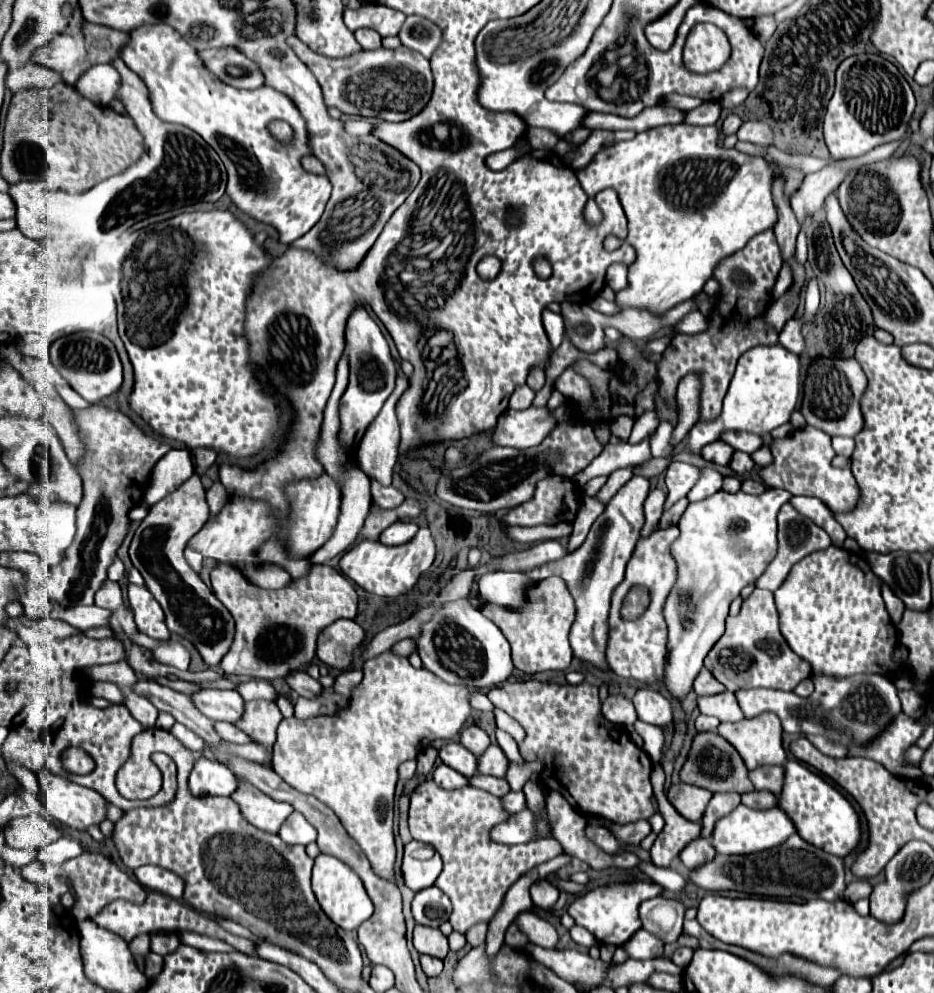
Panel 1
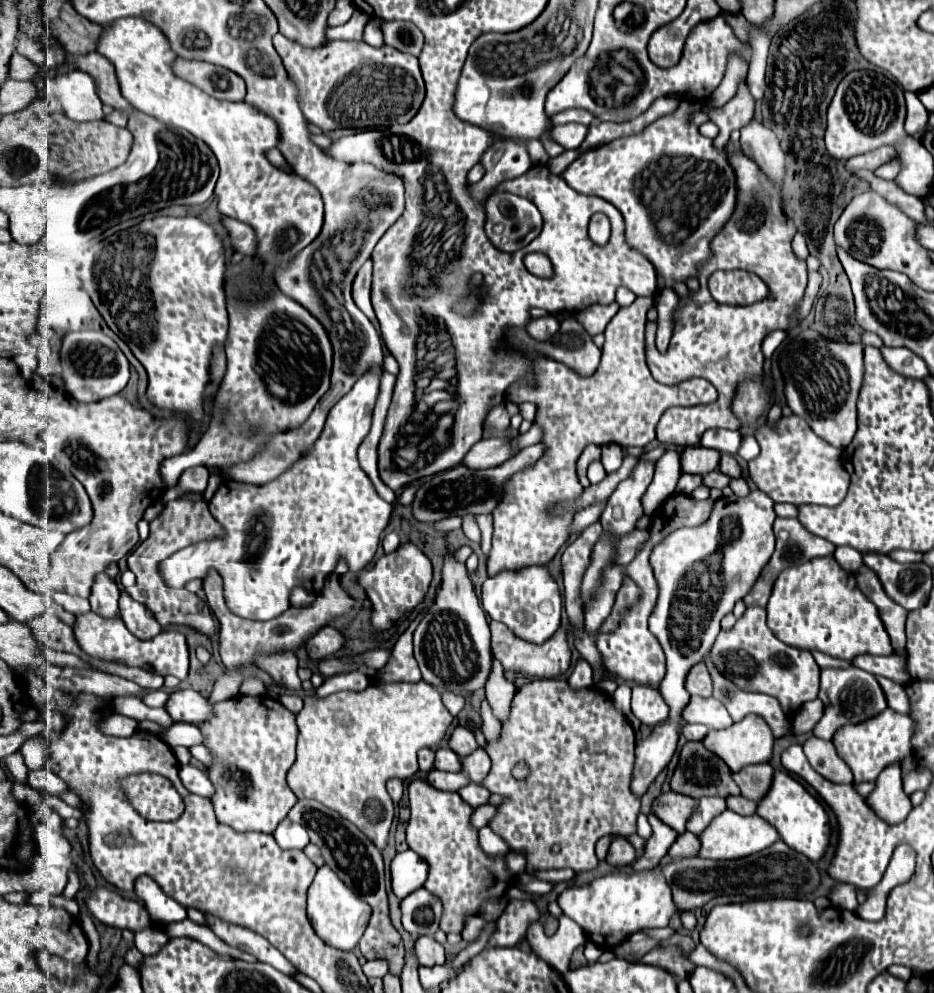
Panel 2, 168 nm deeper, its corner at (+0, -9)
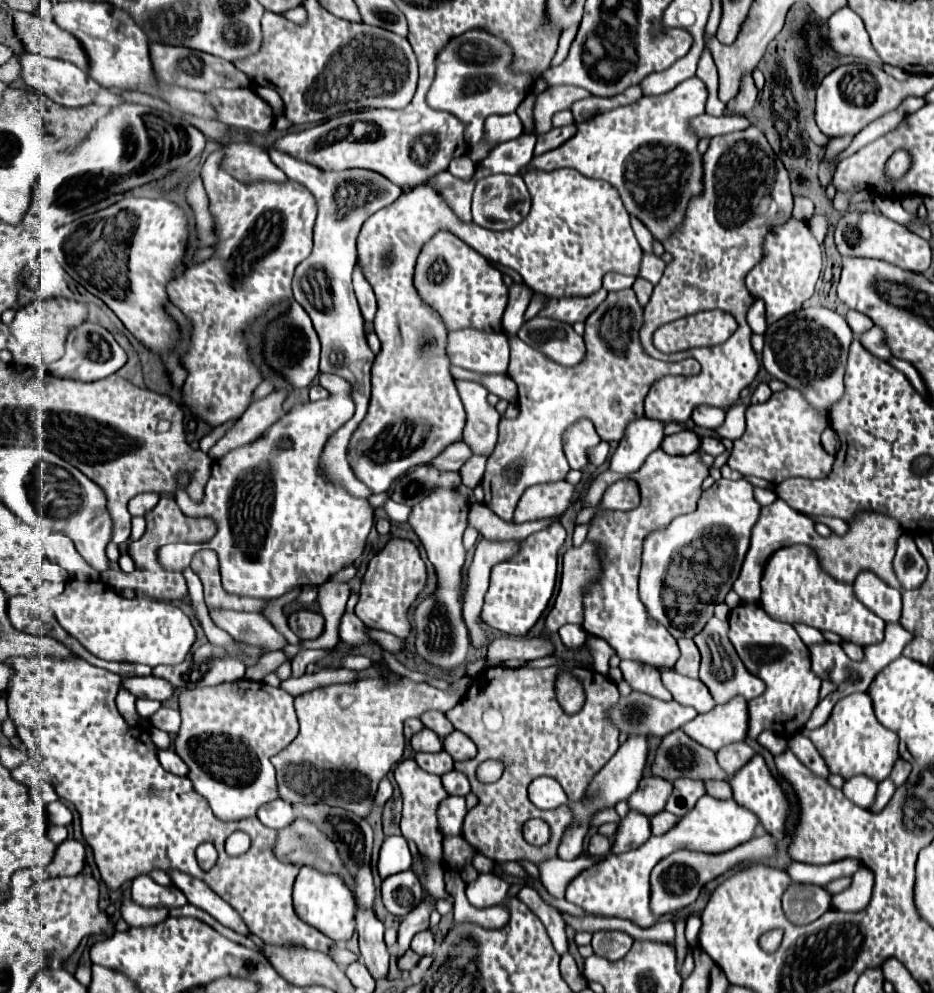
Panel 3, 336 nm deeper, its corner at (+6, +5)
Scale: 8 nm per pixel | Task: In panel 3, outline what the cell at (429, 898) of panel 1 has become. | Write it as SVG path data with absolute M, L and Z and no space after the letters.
M413 871L395 873L381 883L381 899L385 909L395 917L405 917L423 899L423 889Z

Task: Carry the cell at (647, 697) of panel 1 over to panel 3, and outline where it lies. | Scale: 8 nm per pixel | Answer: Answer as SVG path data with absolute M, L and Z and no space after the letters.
M623 659L619 669L621 669L625 681L631 685L631 689L649 693L649 695L663 699L663 701L671 701L671 693L665 689L665 685L661 681L661 671L657 667Z

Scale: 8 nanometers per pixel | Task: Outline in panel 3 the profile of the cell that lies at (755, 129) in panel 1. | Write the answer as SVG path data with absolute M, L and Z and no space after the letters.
M751 73L741 77L741 87L739 93L727 103L727 113L737 113L737 115L751 115L753 105L757 99L757 87L753 83Z

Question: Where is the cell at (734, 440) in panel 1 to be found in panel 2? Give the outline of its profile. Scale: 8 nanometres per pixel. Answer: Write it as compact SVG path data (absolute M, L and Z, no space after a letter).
M715 429L715 431L705 431L701 445L709 449L717 449L719 453L729 453L737 455L741 447L741 433L739 431L729 431L729 429Z

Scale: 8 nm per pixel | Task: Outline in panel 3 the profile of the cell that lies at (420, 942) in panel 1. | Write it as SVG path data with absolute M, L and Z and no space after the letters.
M427 929L427 931L421 931L421 933L417 933L417 937L413 937L413 941L411 941L411 949L417 953L417 955L431 955L433 953L433 935L431 935L431 931Z

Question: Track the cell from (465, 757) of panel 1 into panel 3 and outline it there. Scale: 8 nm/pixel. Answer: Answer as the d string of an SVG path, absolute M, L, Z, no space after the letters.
M421 729L419 733L415 733L411 737L409 743L411 743L413 751L429 751L431 753L431 751L441 751L443 749L441 739L431 729Z

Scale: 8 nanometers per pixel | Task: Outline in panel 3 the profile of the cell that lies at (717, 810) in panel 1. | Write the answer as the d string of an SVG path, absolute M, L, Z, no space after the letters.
M677 779L673 781L673 793L667 799L665 809L677 817L683 817L693 805L699 801L699 797L705 795L703 781L693 781L693 779Z

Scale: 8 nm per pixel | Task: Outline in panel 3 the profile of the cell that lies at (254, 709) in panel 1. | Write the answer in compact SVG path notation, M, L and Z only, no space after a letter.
M233 681L217 687L191 689L179 695L181 727L173 741L175 753L187 763L193 789L209 801L221 821L255 817L257 807L277 799L275 769L269 757L287 747L299 733L293 695L259 681Z

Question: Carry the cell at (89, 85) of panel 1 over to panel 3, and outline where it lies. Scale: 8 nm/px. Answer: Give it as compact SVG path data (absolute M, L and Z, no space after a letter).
M21 53L19 55L19 65L21 65L23 83L41 91L45 97L49 97L51 101L55 101L59 105L81 107L81 105L95 103L95 105L103 105L103 107L115 107L115 105L123 103L123 99L119 95L115 95L109 89L93 83L93 79L87 77L87 73L73 63L65 63L61 59L41 57L41 55L35 55L35 53Z

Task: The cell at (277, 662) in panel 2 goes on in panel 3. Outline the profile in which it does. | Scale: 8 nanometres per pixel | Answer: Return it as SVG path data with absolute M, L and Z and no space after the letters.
M211 609L209 615L217 627L225 629L237 641L243 641L249 645L261 645L261 647L267 647L269 651L275 651L287 645L285 637L279 631L275 631L275 627L261 613Z

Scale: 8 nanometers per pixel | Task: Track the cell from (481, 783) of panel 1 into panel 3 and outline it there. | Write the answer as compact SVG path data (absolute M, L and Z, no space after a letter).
M451 771L451 773L443 775L441 783L443 783L443 787L447 789L449 795L461 795L461 797L465 797L471 791L467 777L463 773L459 773L459 771Z

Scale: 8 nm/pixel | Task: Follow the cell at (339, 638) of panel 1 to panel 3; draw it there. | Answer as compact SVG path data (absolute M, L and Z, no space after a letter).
M299 609L299 611L295 611L295 613L289 615L289 627L293 629L293 633L301 641L305 641L305 639L317 639L323 633L323 625L325 625L323 615L315 613L315 611Z

